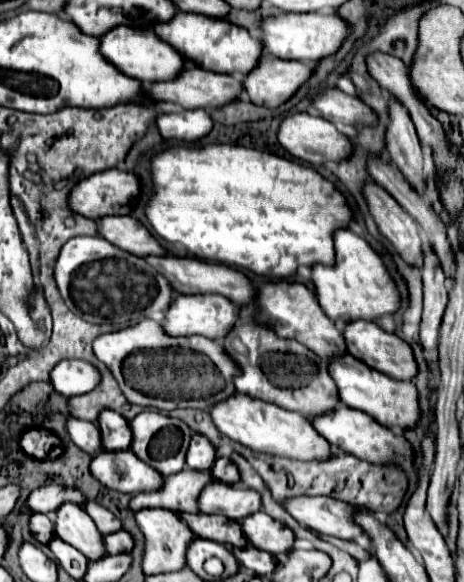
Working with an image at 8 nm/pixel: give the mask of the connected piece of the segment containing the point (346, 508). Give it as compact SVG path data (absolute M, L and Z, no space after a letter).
M286 497L282 507L302 525L322 535L334 535L340 539L354 539L362 535L358 525L350 521L358 507L332 497Z

